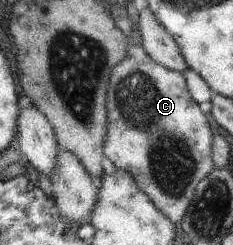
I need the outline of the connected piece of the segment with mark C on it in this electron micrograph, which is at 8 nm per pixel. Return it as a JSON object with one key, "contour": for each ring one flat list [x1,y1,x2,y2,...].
{"contour":[[130,41,127,52,129,55,113,69,113,77,111,77,111,85,109,85,109,97,107,97,109,133,107,133,106,149,104,153,106,154,110,166,130,174,139,189,155,203,155,206,157,206,171,222,182,224,182,220,187,216,188,210,194,201,198,184,202,183,203,179,206,179,216,169,214,160,212,159,212,148,214,147,213,131,211,131,211,125,209,125,209,119,207,119,206,113,203,113,203,111,199,109,199,105,195,102,195,99,191,97,191,93,188,93,186,87,187,81,185,81,185,77,183,77,181,73,169,70,167,67,161,66,158,62,155,62,154,59,146,53,142,45,135,45,135,43,131,43]]}

